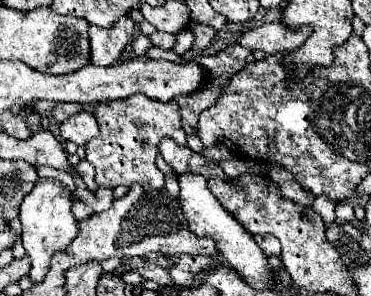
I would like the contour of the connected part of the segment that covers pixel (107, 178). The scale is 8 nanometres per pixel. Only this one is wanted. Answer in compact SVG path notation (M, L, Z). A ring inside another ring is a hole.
M131 95L121 101L101 103L93 115L99 119L99 137L91 139L87 147L87 161L95 167L95 181L99 187L115 189L117 185L131 187L139 183L145 191L161 191L165 187L165 175L157 169L157 143L161 137L171 137L179 145L186 145L186 133L181 124L179 105L175 101L159 103L147 99L147 95Z

